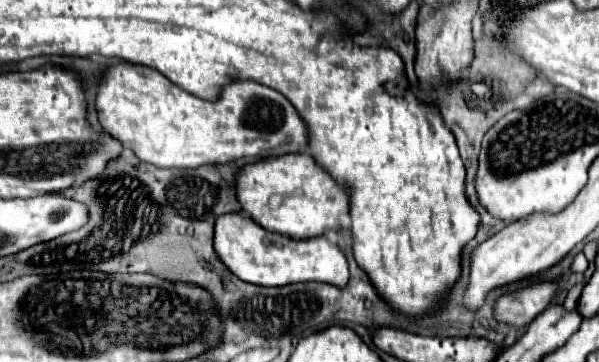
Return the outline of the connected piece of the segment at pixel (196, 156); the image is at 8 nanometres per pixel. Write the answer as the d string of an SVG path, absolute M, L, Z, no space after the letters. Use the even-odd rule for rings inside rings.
M133 63L109 65L109 71L101 81L97 93L97 115L101 127L107 133L119 139L125 147L131 147L141 161L153 163L157 167L197 169L201 165L231 163L241 157L263 155L269 151L275 151L275 155L279 151L287 153L293 145L299 151L309 143L309 131L305 121L299 117L291 101L275 89L269 89L255 81L235 81L223 89L219 101L211 103L187 93L179 85L173 85L165 75L157 73L157 69Z

